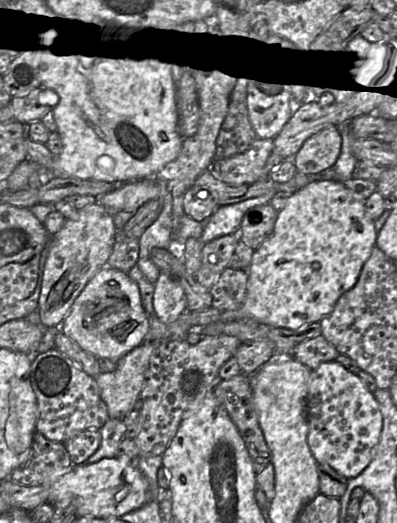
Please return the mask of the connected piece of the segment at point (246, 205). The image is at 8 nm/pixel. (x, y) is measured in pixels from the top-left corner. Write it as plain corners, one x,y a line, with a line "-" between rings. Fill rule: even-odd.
269,190
261,196
218,207
206,221
202,221
206,225
200,238
201,242
206,244
219,237
238,233
245,213
255,206
269,203
277,192

